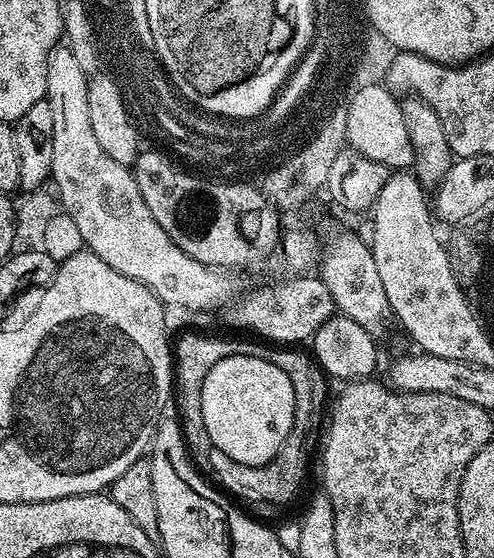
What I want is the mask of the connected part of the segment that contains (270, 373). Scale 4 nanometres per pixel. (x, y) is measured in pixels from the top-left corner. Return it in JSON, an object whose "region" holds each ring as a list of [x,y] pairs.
{"region":[[[251,355],[219,359],[203,379],[203,423],[214,449],[245,465],[263,465],[283,447],[295,415],[291,379],[275,363]]]}

